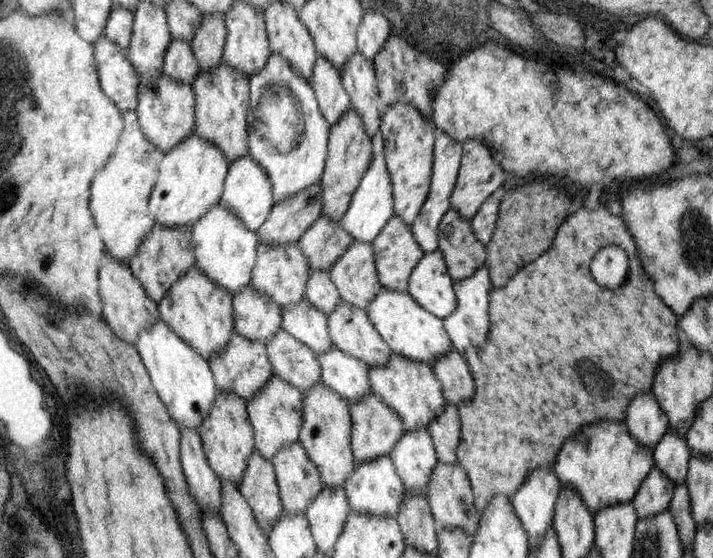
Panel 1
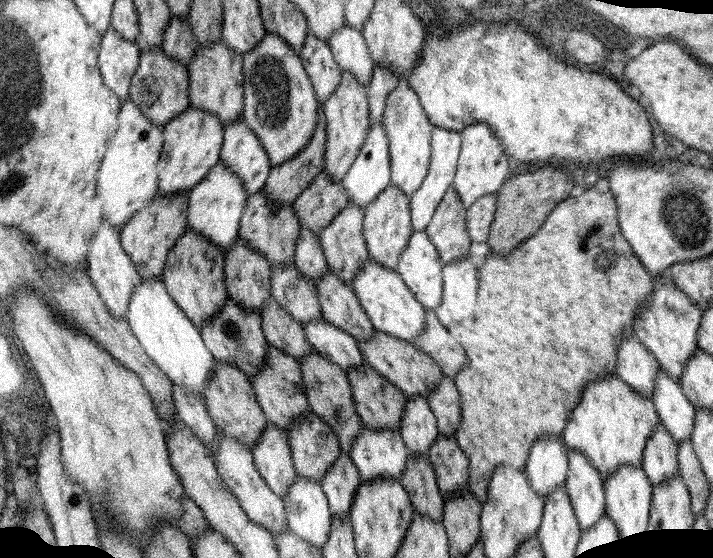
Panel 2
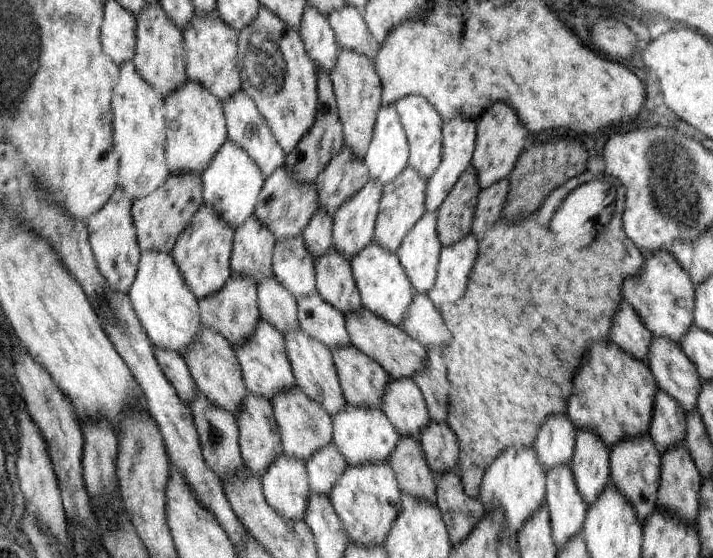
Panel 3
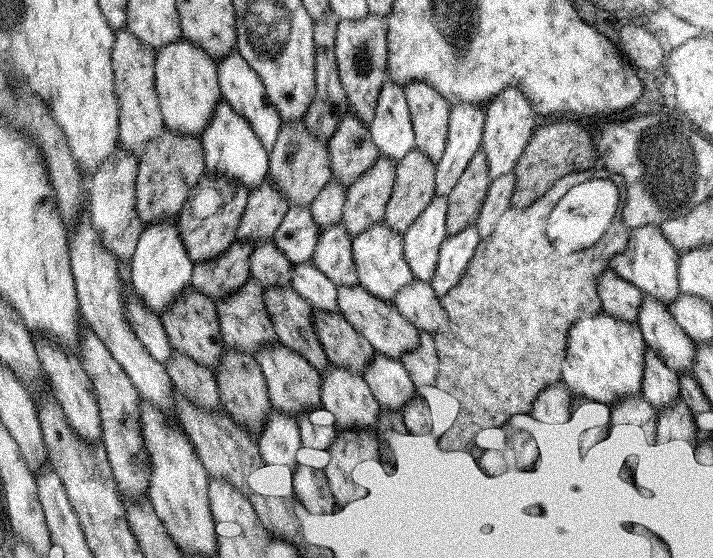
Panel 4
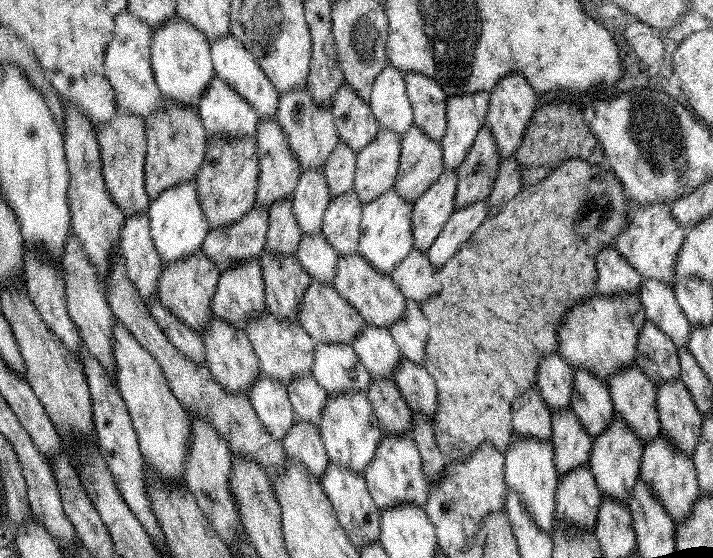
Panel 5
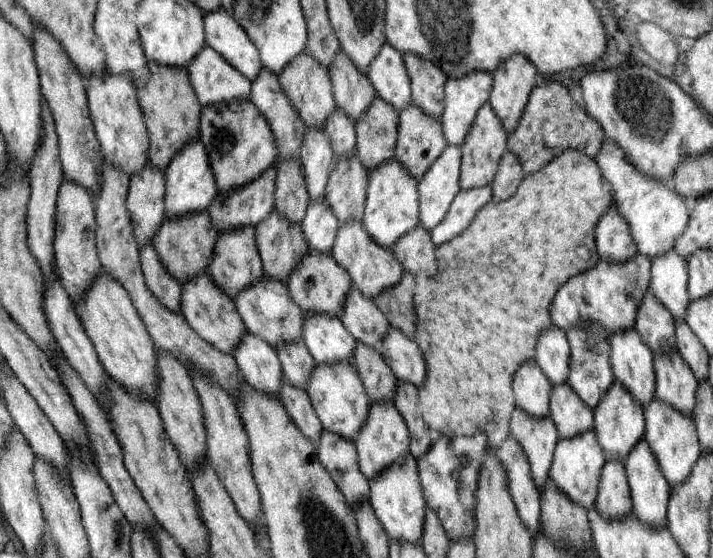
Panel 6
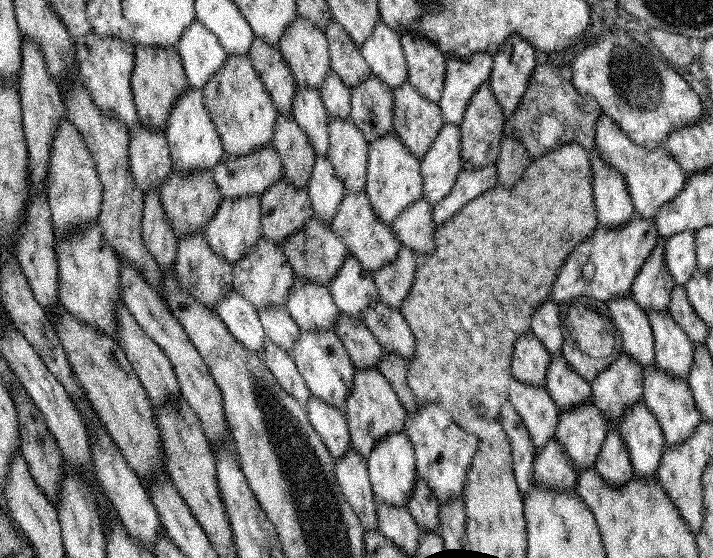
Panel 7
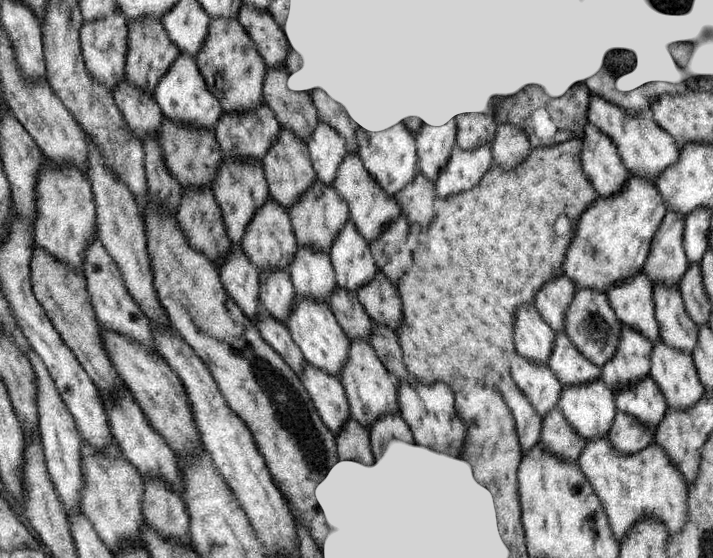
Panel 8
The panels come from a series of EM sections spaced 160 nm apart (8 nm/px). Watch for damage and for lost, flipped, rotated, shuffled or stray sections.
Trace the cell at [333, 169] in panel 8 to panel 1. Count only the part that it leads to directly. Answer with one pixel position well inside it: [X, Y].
[349, 376]

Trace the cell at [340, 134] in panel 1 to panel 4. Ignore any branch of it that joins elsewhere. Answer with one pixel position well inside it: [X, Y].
[361, 45]

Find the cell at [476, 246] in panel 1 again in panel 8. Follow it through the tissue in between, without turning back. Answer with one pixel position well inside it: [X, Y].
[477, 128]

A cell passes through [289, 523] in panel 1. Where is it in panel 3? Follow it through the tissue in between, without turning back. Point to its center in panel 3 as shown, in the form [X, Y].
[286, 482]

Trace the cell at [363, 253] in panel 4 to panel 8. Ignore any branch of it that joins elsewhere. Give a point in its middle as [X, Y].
[390, 152]

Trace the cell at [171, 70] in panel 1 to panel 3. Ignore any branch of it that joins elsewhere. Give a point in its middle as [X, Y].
[176, 3]

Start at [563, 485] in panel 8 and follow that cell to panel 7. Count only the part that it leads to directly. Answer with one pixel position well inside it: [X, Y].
[567, 557]

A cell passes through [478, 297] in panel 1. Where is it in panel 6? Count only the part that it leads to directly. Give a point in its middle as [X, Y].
[464, 209]

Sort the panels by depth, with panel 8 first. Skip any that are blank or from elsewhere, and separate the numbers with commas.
8, 7, 6, 5, 4, 3, 2, 1

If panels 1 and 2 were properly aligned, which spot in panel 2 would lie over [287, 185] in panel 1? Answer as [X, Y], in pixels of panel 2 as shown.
[272, 172]

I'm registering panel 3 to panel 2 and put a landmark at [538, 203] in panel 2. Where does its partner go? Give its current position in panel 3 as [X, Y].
[541, 198]

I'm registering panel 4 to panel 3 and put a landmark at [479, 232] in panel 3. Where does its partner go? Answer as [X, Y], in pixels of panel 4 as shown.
[479, 240]

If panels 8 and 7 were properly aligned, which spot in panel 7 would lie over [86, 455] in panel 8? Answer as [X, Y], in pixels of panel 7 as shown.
[92, 465]

